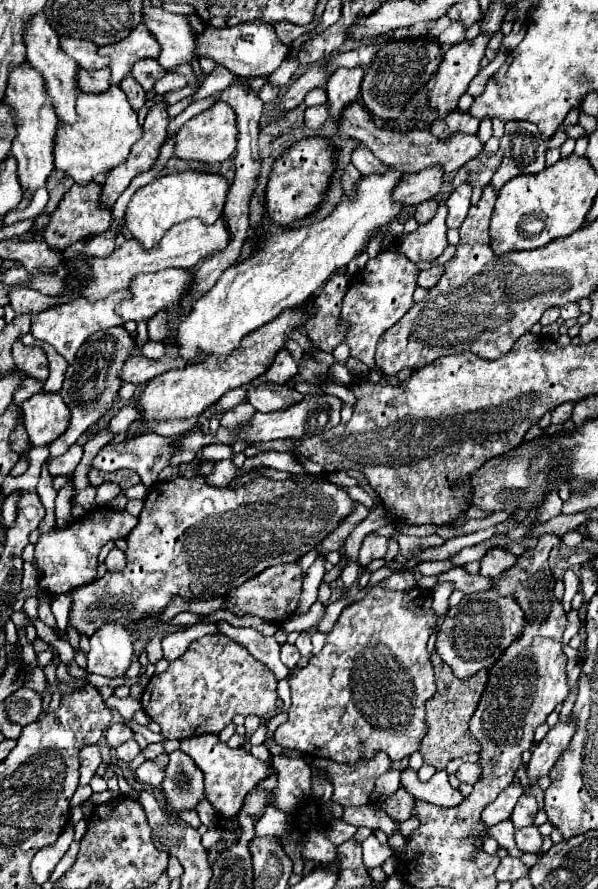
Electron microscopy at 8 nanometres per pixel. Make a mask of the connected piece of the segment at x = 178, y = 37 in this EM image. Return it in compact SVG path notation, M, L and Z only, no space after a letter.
M143 7L143 21L155 39L161 43L159 65L167 71L179 65L191 65L197 59L197 31L191 27L187 15L169 13L163 7Z

